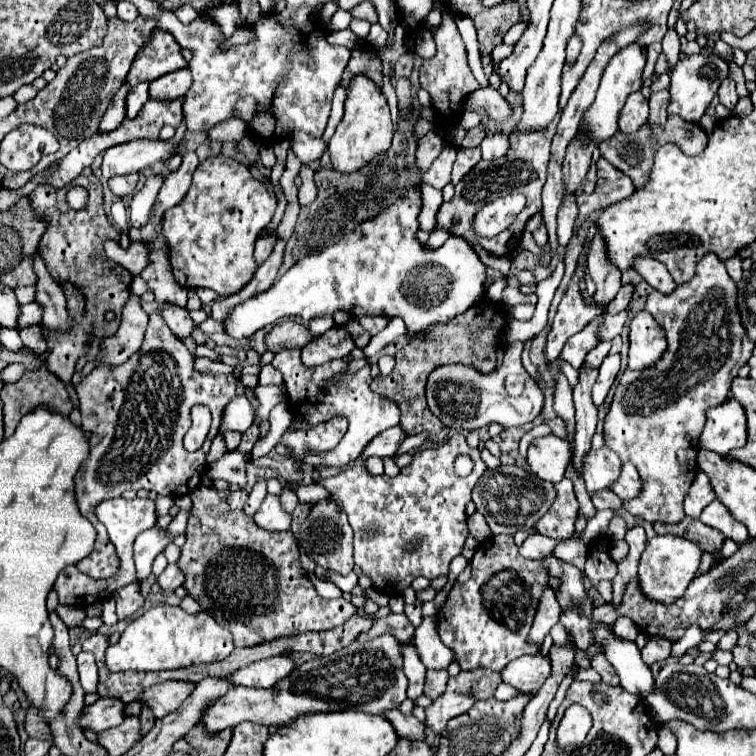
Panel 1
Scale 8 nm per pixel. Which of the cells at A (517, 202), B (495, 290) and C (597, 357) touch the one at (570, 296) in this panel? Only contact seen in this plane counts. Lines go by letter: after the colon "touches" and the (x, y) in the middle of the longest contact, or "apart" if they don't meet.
A: apart
B: apart
C: apart

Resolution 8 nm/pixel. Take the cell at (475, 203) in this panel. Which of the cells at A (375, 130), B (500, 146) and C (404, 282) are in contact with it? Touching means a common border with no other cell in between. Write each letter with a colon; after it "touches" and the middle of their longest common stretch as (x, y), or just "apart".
A: apart
B: touches (501, 157)
C: touches (461, 237)

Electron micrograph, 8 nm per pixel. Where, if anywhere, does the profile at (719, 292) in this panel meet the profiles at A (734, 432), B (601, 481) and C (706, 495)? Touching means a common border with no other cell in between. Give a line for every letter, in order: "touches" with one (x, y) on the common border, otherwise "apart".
A: touches (705, 420)
B: touches (614, 452)
C: touches (687, 493)

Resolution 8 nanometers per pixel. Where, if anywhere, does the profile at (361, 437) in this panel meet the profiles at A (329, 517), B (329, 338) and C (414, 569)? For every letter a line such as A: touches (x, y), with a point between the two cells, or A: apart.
A: apart
B: touches (315, 365)
C: touches (353, 463)

